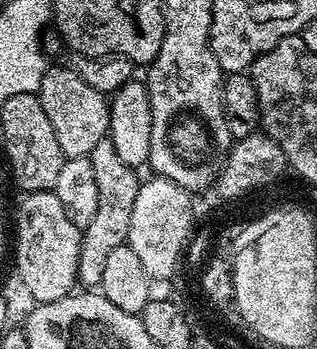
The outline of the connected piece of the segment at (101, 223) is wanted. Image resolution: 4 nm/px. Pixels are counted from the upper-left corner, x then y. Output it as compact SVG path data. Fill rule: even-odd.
M109 138L96 143L95 148L88 152L88 157L96 182L99 202L92 222L82 229L78 284L83 289L94 290L102 283L104 265L111 256L112 250L116 250L116 246L126 243L128 226L132 226L132 209L134 209L136 203L140 176L137 176L139 173L133 167L126 165L120 158L116 152L116 146Z

